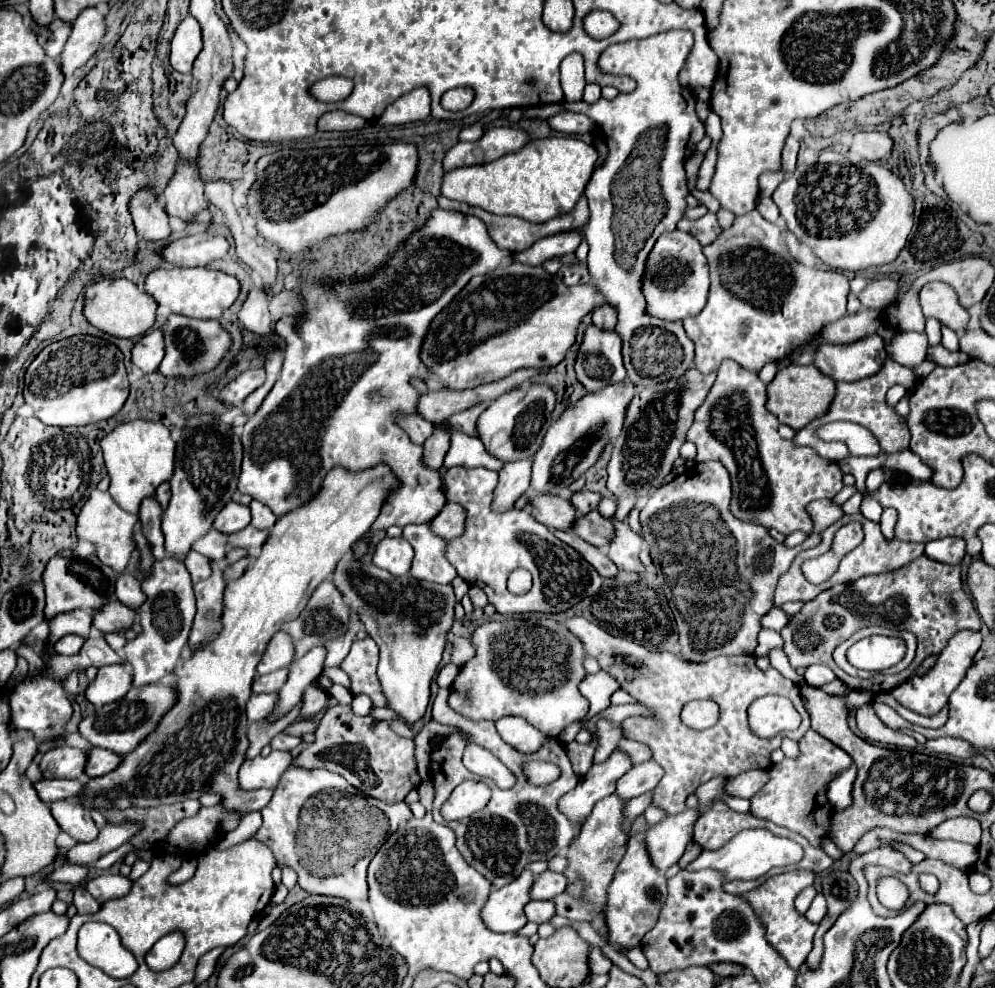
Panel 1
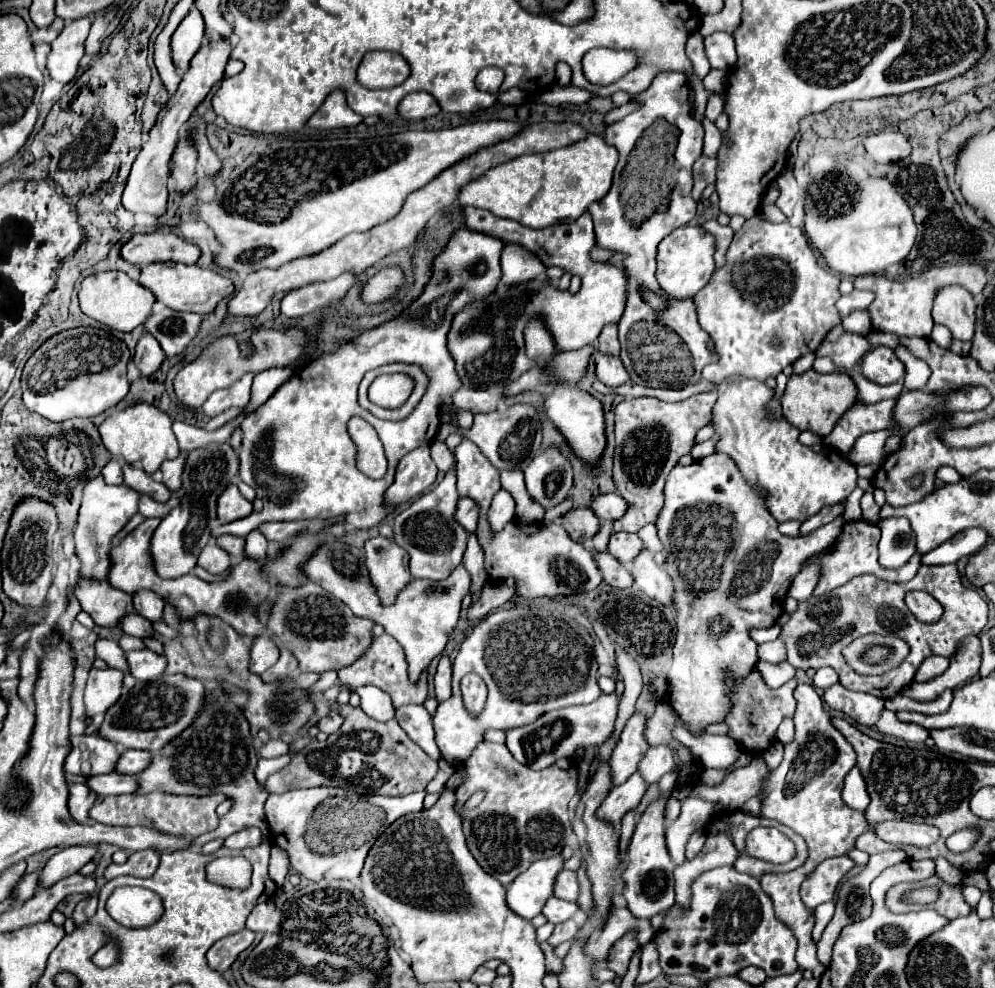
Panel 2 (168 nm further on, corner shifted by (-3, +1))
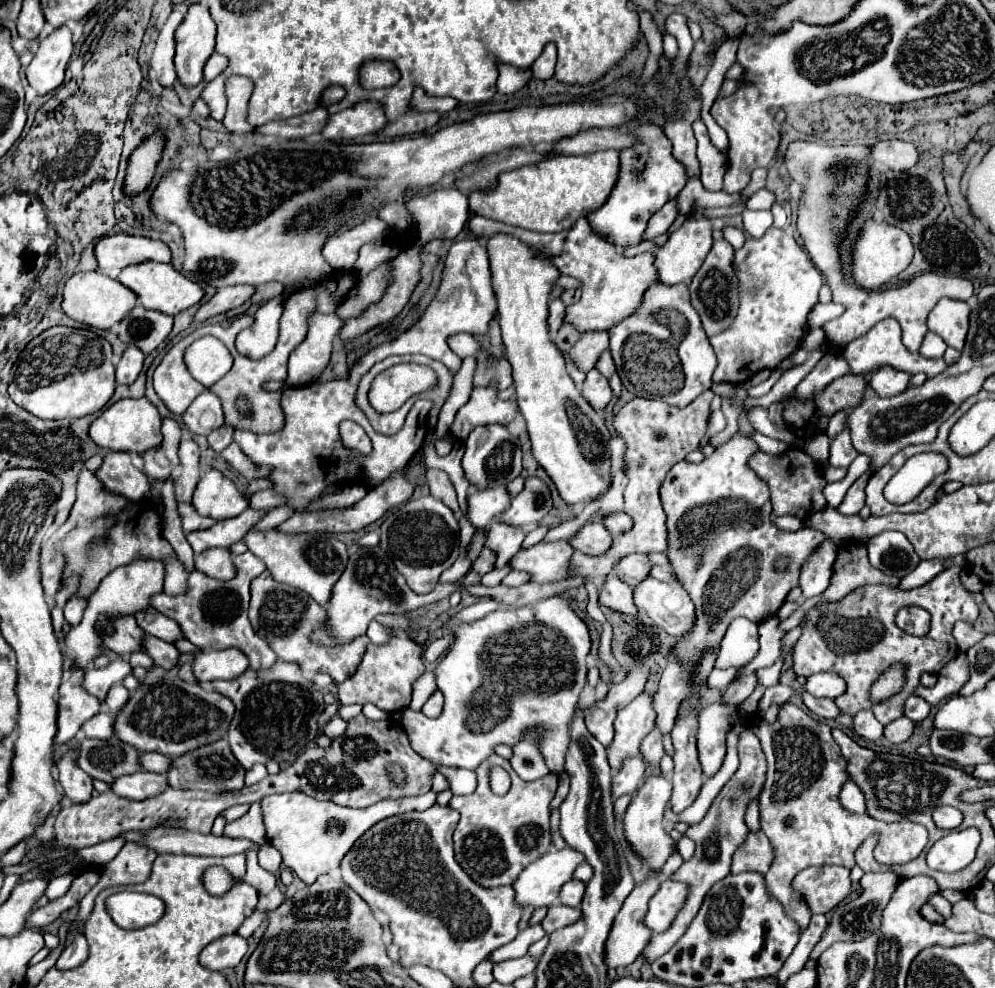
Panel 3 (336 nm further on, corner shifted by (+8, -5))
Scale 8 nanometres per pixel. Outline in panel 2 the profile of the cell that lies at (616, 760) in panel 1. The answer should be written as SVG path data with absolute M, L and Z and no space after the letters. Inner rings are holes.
M635 712L625 722L625 728L619 734L619 742L615 744L613 756L609 760L613 772L613 786L623 784L637 770L637 764L649 750L649 744L645 740L645 724L647 718L641 712Z

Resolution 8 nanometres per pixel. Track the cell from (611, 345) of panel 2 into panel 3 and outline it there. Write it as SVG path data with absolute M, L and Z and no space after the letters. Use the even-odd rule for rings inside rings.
M606 350L606 352L602 352L602 354L598 356L596 368L598 368L606 378L608 378L610 388L614 390L614 396L620 396L620 388L622 388L622 384L620 384L620 378L618 378L618 374L616 374L616 366L614 366L612 356L610 356L610 352L608 352L608 350Z

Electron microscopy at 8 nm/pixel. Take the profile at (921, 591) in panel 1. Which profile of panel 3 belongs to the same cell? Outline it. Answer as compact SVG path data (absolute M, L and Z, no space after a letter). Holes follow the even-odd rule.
M948 566L934 580L912 590L888 588L888 586L860 586L846 594L838 602L820 602L804 612L800 622L802 636L792 650L792 670L796 676L812 676L816 672L834 672L844 678L846 692L834 702L844 714L856 714L860 710L872 710L874 716L888 724L902 716L902 706L906 698L920 684L922 672L938 674L940 668L950 662L956 654L956 640L952 628L956 622L974 624L978 618L978 606L972 594L960 584L960 568ZM902 606L922 606L932 614L932 628L926 636L912 636L900 630L894 622L896 612ZM902 664L906 668L906 682L898 694L890 700L874 702L870 696L872 684L880 678L886 668Z

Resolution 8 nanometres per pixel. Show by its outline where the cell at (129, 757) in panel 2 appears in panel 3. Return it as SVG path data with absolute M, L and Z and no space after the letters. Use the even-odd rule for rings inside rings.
M144 752L140 754L140 768L146 770L146 772L158 772L158 774L164 774L168 770L168 756L160 756L156 752Z

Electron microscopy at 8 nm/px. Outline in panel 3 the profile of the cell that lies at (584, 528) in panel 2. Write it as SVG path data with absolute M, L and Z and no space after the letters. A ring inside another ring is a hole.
M594 518L594 520L588 520L588 522L576 532L576 536L572 536L568 542L570 542L570 546L572 546L574 550L580 550L580 552L584 552L584 554L596 556L596 554L602 554L602 552L606 552L606 550L610 548L612 536L610 536L610 532L604 528L604 524L602 524L598 518Z

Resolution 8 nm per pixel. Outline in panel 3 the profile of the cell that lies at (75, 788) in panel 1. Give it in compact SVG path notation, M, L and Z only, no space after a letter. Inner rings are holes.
M136 772L130 776L120 776L110 784L110 790L118 796L124 796L128 800L146 800L152 798L160 792L164 792L168 784L164 784L162 774L152 774L152 772Z

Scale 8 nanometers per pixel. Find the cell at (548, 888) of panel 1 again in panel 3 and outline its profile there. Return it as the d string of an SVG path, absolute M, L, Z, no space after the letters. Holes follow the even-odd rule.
M568 880L562 890L560 890L560 902L566 904L566 906L580 906L580 900L582 900L582 894L584 894L584 888L586 884L580 882L580 880Z

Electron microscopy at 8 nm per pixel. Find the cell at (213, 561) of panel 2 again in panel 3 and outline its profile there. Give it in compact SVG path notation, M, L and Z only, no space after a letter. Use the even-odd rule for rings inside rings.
M210 548L202 554L198 554L194 558L196 570L216 578L216 580L230 580L230 576L234 574L234 564L232 564L232 556L226 548Z

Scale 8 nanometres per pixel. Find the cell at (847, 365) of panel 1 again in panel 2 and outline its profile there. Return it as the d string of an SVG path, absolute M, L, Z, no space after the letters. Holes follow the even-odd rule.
M879 346L867 352L861 362L861 372L875 384L893 384L905 376L905 366L891 348Z

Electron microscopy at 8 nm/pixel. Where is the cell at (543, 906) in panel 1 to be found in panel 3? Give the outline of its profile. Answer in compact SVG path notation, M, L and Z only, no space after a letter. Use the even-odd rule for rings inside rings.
M556 904L556 906L550 906L550 908L548 908L546 918L542 920L542 928L544 928L548 934L552 934L552 932L556 932L558 928L564 928L564 926L576 922L580 916L582 916L580 908Z

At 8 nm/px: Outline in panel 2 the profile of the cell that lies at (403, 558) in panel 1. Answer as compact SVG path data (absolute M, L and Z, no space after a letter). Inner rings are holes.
M371 538L365 544L367 550L367 570L371 578L371 586L379 594L383 604L395 602L399 590L411 582L409 572L409 554L395 544L391 538Z

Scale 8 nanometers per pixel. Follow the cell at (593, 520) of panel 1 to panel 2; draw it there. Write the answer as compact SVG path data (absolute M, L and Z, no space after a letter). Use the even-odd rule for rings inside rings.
M619 532L619 534L613 534L609 540L609 552L623 564L633 562L641 550L645 550L645 546L637 534Z

